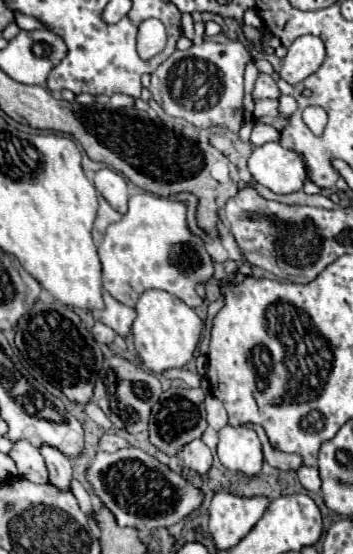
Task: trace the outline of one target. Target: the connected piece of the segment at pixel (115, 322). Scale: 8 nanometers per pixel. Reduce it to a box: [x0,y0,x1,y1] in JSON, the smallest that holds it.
[91,289,135,337]

